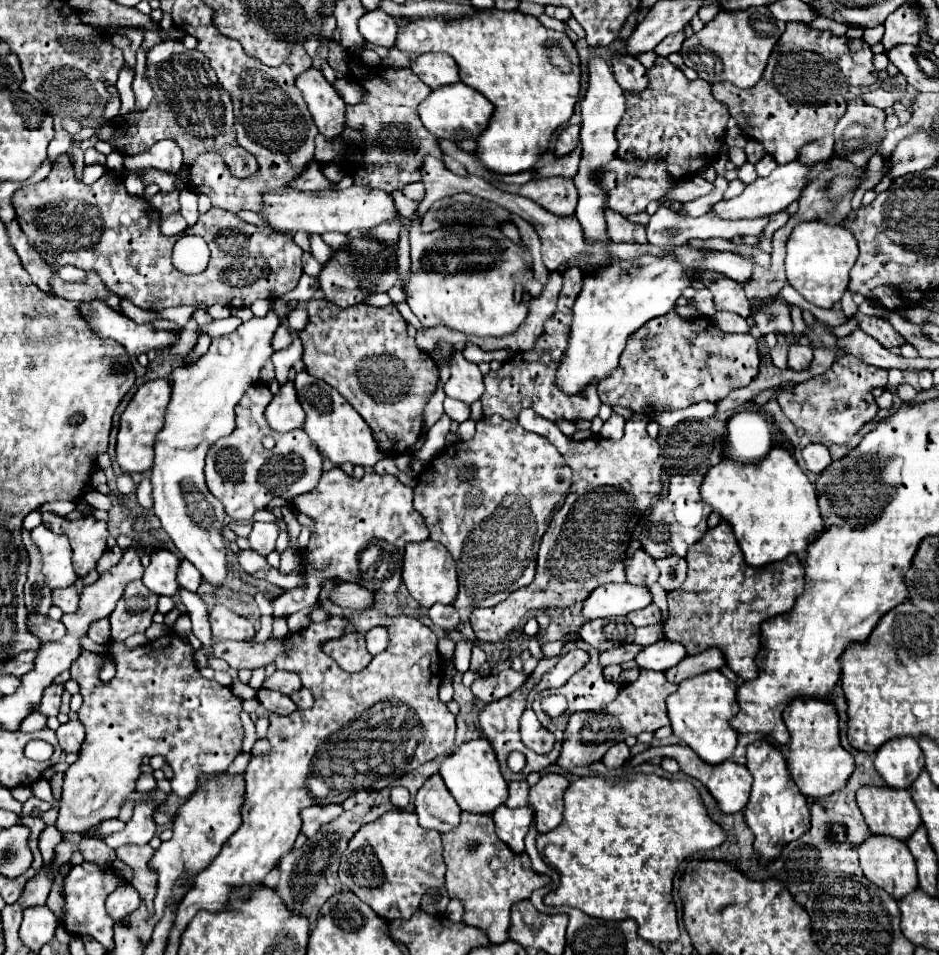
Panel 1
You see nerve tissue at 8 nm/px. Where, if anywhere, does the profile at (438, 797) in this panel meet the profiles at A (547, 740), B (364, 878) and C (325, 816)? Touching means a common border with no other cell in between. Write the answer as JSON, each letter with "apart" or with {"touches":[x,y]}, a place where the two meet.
{"A":"apart","B":{"touches":[423,826]},"C":"apart"}

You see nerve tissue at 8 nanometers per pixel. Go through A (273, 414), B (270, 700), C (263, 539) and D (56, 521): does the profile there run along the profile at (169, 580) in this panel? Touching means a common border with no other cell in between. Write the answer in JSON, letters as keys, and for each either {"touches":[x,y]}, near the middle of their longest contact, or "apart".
{"A":"apart","B":"apart","C":"apart","D":"apart"}

